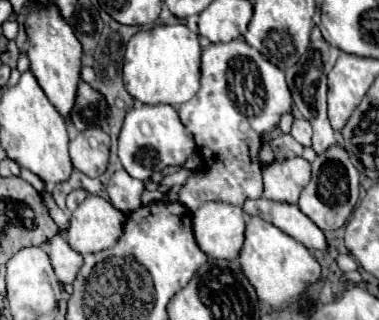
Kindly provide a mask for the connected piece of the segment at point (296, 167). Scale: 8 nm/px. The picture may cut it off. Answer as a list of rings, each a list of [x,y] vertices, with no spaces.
[[[303,157],[285,159],[283,163],[271,163],[263,169],[263,197],[277,203],[297,203],[301,189],[311,179],[311,165]]]

